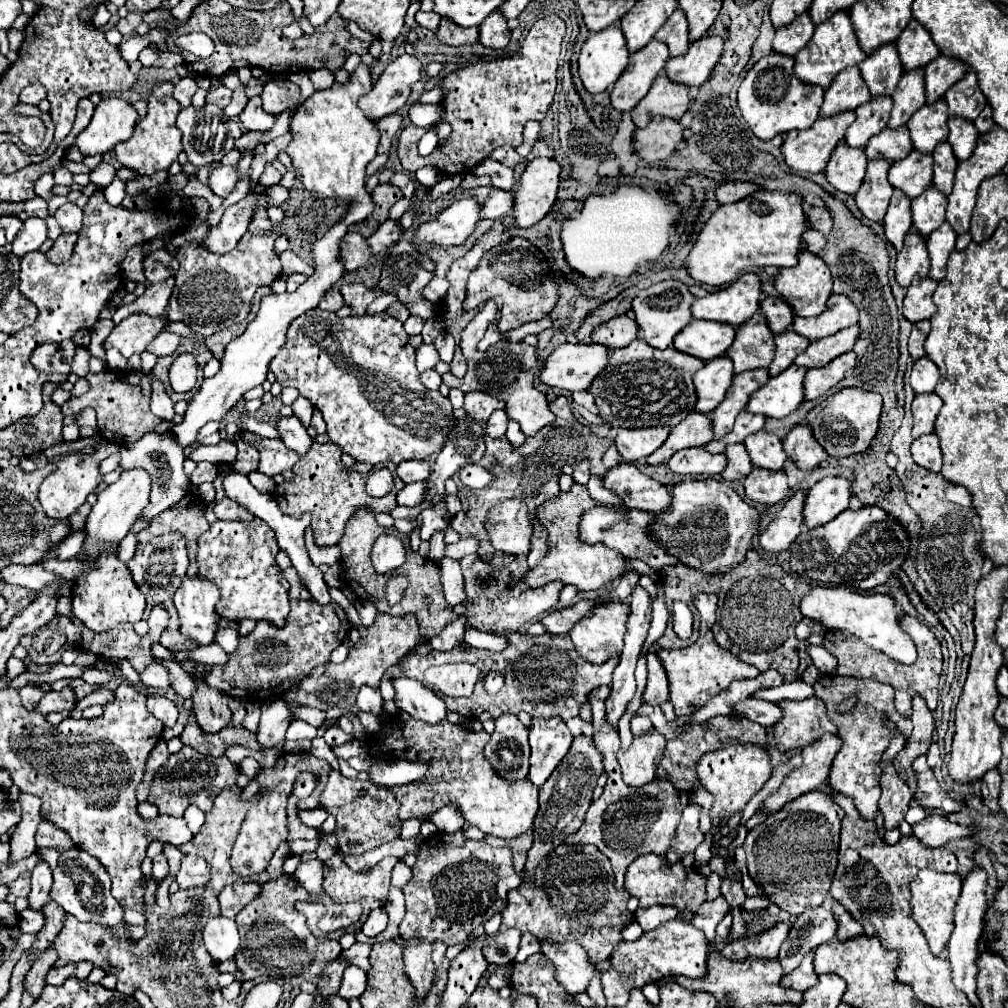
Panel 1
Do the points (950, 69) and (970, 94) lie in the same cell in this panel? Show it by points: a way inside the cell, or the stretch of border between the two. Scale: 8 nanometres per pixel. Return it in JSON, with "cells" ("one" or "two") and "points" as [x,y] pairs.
{"cells":"two","points":[[944,100],[945,94],[954,85],[959,84],[960,79],[964,78],[964,75],[967,73],[968,69]]}

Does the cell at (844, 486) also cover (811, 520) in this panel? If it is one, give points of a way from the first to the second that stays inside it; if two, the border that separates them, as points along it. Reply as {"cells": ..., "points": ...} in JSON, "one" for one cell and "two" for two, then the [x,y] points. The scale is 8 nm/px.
{"cells":"one","points":[[835,499]]}

